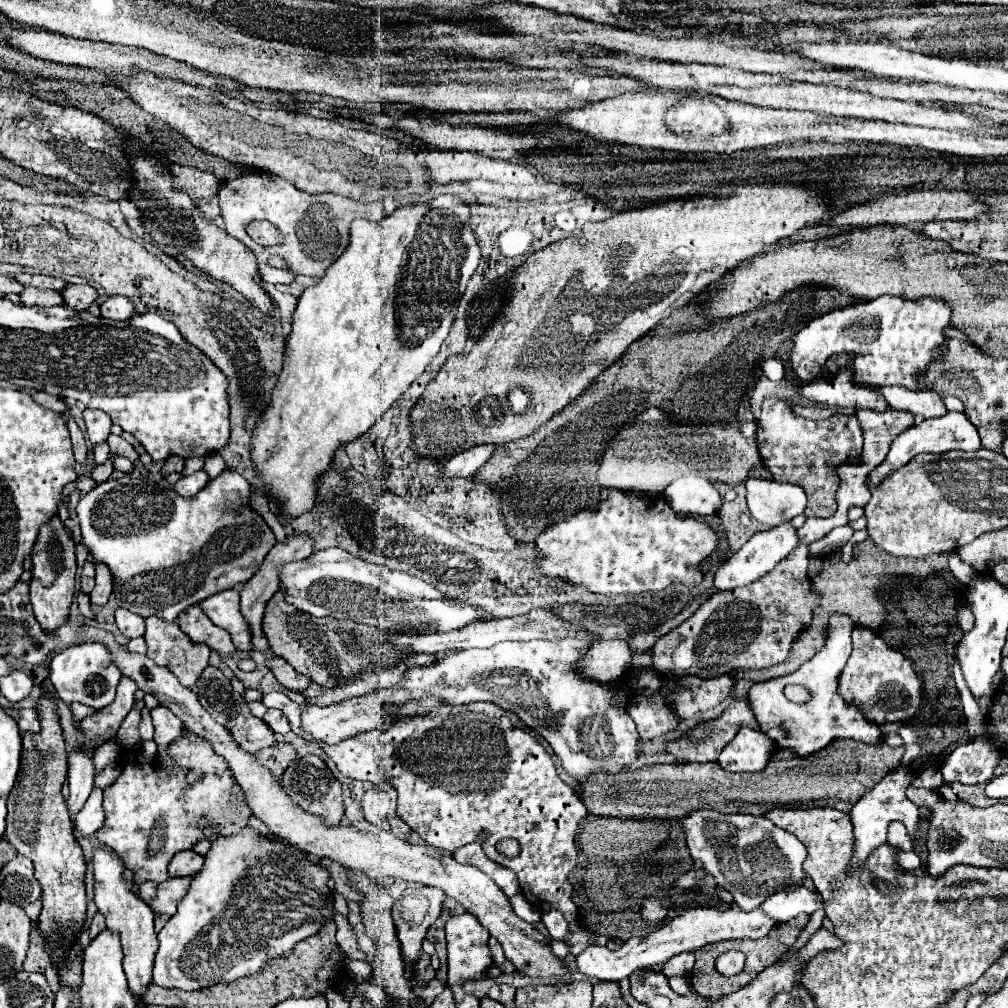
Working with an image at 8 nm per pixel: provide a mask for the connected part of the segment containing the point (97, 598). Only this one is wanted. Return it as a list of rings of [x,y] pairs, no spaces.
[[[95,564],[95,568],[97,568],[97,584],[89,594],[89,598],[93,604],[105,604],[113,592],[113,576],[109,568],[105,568],[105,564]]]

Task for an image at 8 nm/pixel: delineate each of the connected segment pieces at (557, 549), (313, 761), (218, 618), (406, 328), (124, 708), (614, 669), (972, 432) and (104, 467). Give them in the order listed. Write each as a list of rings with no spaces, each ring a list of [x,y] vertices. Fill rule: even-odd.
[[[605,488],[595,508],[545,528],[535,540],[535,550],[541,552],[537,570],[543,576],[561,578],[595,594],[639,596],[671,584],[699,586],[703,582],[699,564],[715,552],[717,542],[717,532],[709,524],[673,512],[661,494]],[[603,502],[609,504],[603,508]]]
[[[303,756],[303,758],[297,758],[295,764],[291,762],[291,766],[281,776],[281,786],[287,792],[287,796],[291,798],[291,802],[297,804],[299,808],[303,808],[305,812],[323,818],[325,824],[329,824],[329,826],[341,824],[341,818],[345,814],[341,784],[335,780],[335,776],[331,774],[331,770],[327,768],[327,764],[321,758]]]
[[[235,588],[209,596],[199,606],[203,608],[203,612],[209,616],[213,624],[225,628],[231,634],[231,640],[237,650],[241,652],[253,650],[249,624],[245,624],[245,618],[239,612],[239,592]]]
[[[451,194],[439,196],[439,198],[431,200],[429,204],[397,208],[391,216],[385,216],[381,222],[355,220],[351,224],[349,248],[341,254],[341,258],[335,260],[335,264],[331,264],[331,268],[319,280],[319,284],[313,288],[307,288],[303,292],[303,296],[299,298],[297,310],[293,312],[293,322],[291,322],[293,328],[285,342],[287,352],[283,354],[283,370],[271,392],[273,400],[269,402],[265,416],[261,416],[261,420],[257,422],[257,428],[253,428],[253,464],[257,464],[257,472],[261,474],[261,484],[265,484],[265,488],[269,488],[269,492],[273,492],[273,496],[277,496],[277,500],[281,500],[281,508],[285,508],[285,512],[289,516],[301,516],[301,514],[309,512],[309,508],[313,508],[313,500],[317,496],[317,476],[321,476],[321,472],[325,472],[325,468],[329,468],[329,460],[335,458],[335,452],[341,446],[363,436],[391,408],[391,404],[395,400],[399,400],[405,394],[405,390],[425,372],[425,360],[433,360],[437,356],[443,340],[449,334],[449,328],[457,314],[461,294],[465,292],[465,286],[467,286],[469,278],[473,276],[473,272],[479,264],[479,258],[481,258],[481,252],[475,242],[475,234],[469,228],[469,206]]]
[[[121,678],[117,684],[117,696],[113,700],[113,704],[105,706],[103,710],[97,710],[89,716],[85,716],[85,720],[81,720],[81,730],[85,732],[85,736],[89,736],[89,740],[109,740],[117,734],[123,718],[125,718],[132,709],[135,698],[134,694],[138,687],[133,680],[129,678]]]
[[[623,640],[593,642],[589,652],[577,662],[577,674],[599,684],[621,680],[631,668],[631,652]]]
[[[961,412],[923,420],[903,432],[903,466],[917,454],[943,454],[949,450],[979,450],[982,442],[977,428]]]
[[[107,460],[105,464],[101,464],[101,466],[95,466],[95,468],[91,470],[91,478],[93,478],[97,484],[101,484],[101,482],[109,480],[111,472],[113,472],[113,464],[111,464],[111,460]]]

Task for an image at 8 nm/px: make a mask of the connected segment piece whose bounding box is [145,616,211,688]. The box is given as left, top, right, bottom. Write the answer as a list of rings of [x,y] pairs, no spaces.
[[[151,616],[145,620],[147,622],[147,632],[145,632],[145,642],[147,642],[147,656],[157,662],[159,666],[167,666],[179,680],[183,686],[191,688],[195,686],[195,682],[199,680],[201,672],[209,666],[209,654],[211,648],[207,644],[199,644],[199,642],[191,642],[189,636],[185,636],[179,628],[177,622],[173,624],[165,624],[163,620]]]

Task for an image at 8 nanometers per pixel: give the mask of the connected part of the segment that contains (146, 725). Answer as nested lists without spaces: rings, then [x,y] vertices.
[[[144,707],[141,710],[139,732],[140,732],[141,740],[151,740],[151,738],[153,738],[154,735],[154,728],[152,725],[150,711],[146,707]]]

